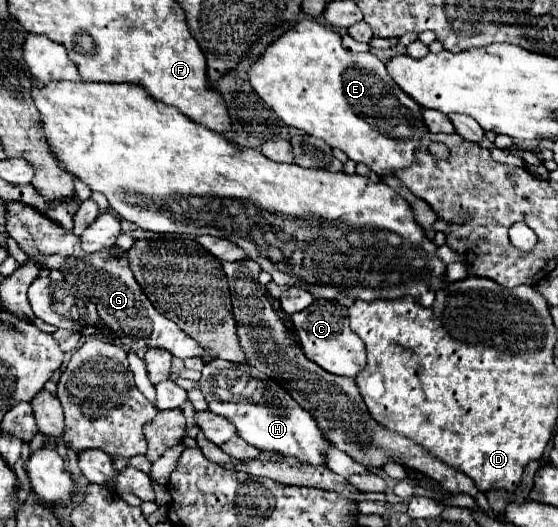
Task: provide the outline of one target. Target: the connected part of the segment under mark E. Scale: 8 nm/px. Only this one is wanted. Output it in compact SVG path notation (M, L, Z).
M312 18L300 20L292 30L276 40L248 70L248 78L254 92L276 112L276 116L286 126L294 126L314 138L320 138L330 148L340 148L348 154L350 160L364 162L382 178L396 170L412 166L416 152L420 150L420 140L430 134L422 118L422 106L404 94L392 82L392 78L388 78L382 60L370 52L348 54L342 48L340 34L318 24Z

